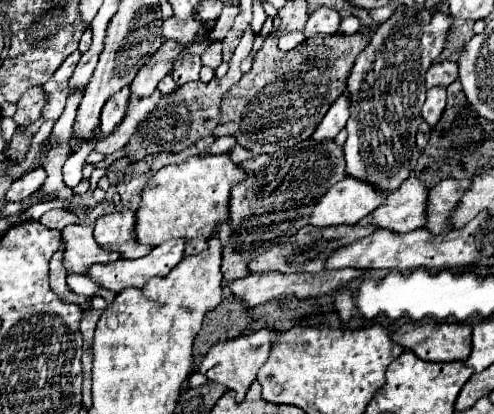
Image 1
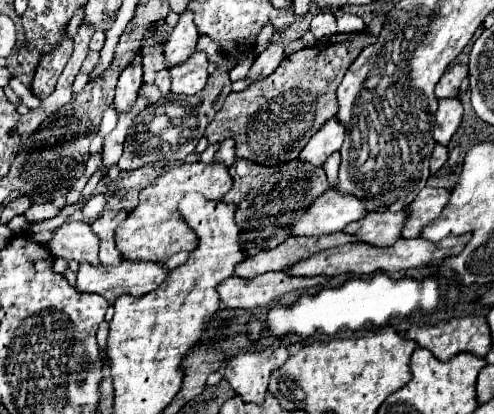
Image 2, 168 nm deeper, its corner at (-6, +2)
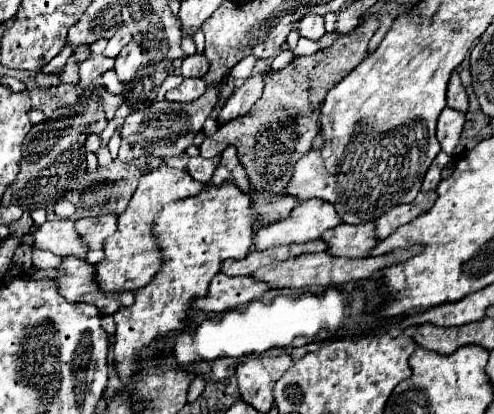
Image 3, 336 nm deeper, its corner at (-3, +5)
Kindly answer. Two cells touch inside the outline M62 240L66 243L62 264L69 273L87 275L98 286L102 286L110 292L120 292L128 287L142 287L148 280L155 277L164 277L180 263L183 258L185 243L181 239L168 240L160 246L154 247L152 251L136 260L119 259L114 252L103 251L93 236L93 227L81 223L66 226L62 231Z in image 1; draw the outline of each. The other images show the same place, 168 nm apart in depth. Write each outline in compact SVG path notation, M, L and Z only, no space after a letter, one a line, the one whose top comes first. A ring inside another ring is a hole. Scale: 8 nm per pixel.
M81 223L66 226L62 231L66 243L62 264L69 273L87 275L87 268L94 264L109 264L119 260L114 252L103 251L93 236L93 227Z
M181 239L168 240L136 260L119 259L109 264L94 264L87 268L87 277L110 292L128 287L142 287L148 280L164 277L180 263L185 243Z

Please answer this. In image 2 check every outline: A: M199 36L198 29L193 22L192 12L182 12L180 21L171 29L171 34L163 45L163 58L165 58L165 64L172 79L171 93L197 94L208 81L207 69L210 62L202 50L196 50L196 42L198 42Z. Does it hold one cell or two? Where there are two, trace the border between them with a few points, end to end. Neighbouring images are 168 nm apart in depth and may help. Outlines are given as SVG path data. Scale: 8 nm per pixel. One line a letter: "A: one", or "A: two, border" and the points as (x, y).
A: two, border (195, 49), (183, 62), (172, 65), (169, 69)

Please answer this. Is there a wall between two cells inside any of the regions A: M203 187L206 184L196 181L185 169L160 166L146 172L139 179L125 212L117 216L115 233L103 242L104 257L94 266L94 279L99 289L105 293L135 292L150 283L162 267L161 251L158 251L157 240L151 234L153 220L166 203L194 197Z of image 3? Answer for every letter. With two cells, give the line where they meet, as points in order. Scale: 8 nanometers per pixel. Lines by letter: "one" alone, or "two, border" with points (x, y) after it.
A: one

